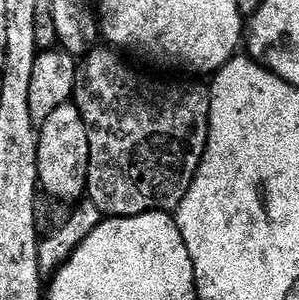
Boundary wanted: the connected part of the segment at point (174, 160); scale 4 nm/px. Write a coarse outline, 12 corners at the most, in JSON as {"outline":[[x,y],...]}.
{"outline":[[114,49],[78,63],[86,197],[174,212],[211,126],[208,91]]}

